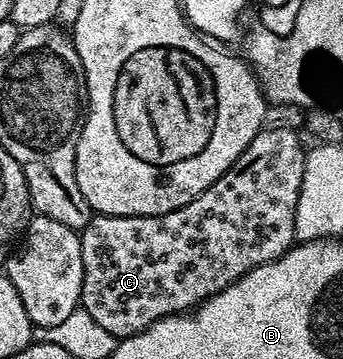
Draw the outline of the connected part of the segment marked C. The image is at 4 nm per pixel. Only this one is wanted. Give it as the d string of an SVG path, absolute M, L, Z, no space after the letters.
M266 127L248 143L236 163L192 203L164 215L94 215L80 231L83 251L81 308L117 339L131 337L165 317L198 308L249 269L275 261L295 244L296 203L304 179L307 150L290 129Z

